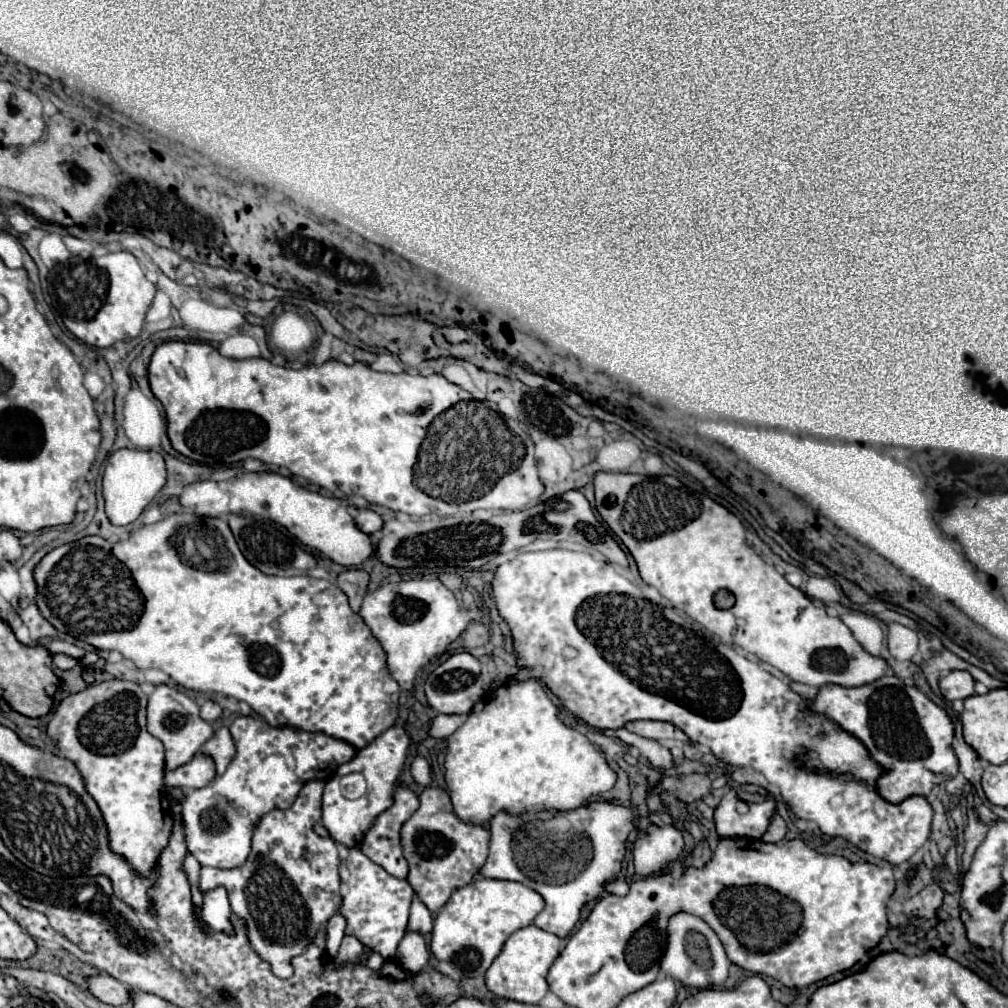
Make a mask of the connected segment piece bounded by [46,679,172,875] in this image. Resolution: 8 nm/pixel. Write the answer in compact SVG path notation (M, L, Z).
M102 681L88 685L84 691L68 695L60 701L48 723L48 737L56 743L58 751L70 759L82 773L86 791L98 803L110 839L110 851L126 859L138 875L150 875L156 867L162 851L168 845L172 831L172 809L164 799L164 745L146 731L146 701L148 697L136 683L130 681Z

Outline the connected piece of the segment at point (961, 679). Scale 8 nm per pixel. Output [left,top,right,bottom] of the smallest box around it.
[940,671,974,701]

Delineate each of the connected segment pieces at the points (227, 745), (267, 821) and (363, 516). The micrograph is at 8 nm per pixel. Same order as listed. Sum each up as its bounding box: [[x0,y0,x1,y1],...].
[[204,727,236,775],[200,781,340,963],[356,509,384,535]]

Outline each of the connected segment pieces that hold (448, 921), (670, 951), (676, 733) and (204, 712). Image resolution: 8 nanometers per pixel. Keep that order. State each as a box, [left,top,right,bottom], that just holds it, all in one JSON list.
[[430,877,544,977],[660,911,730,989],[626,721,688,741],[200,699,222,723]]

